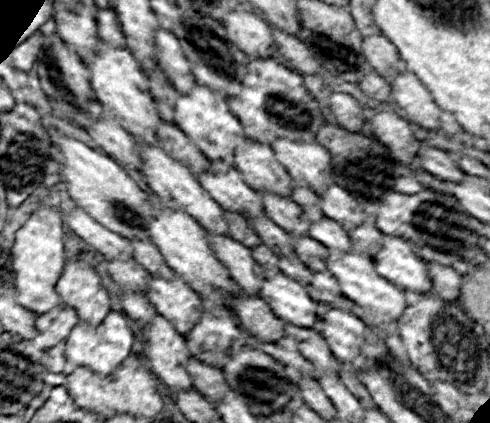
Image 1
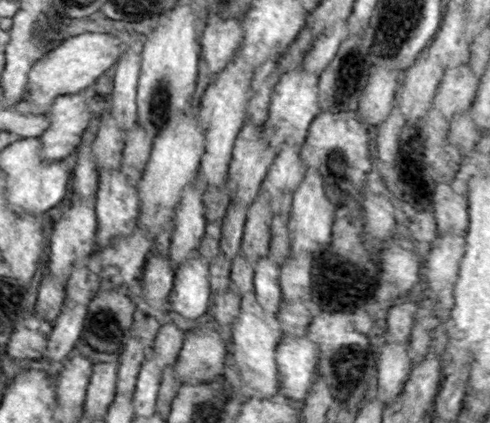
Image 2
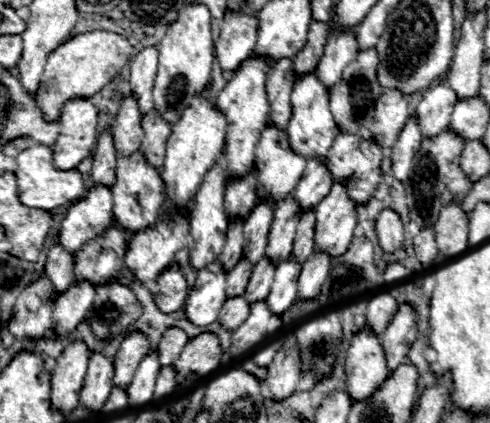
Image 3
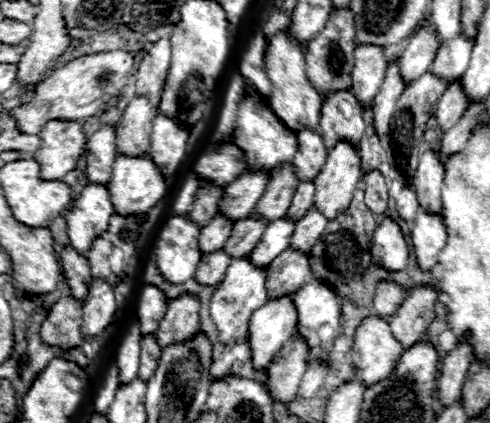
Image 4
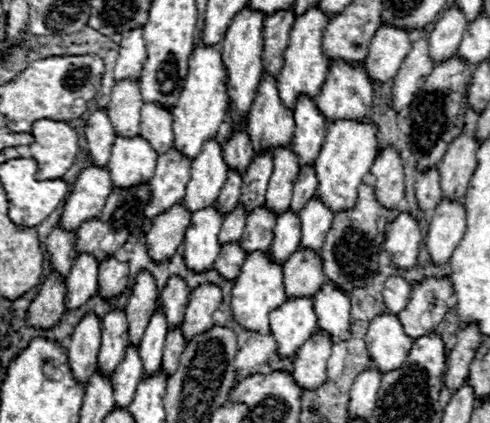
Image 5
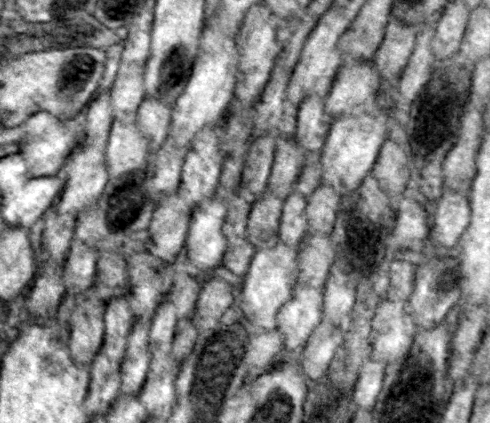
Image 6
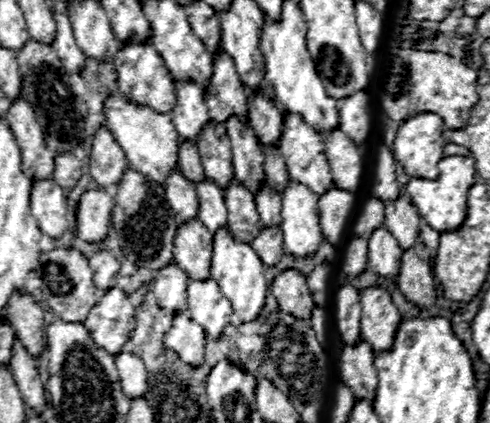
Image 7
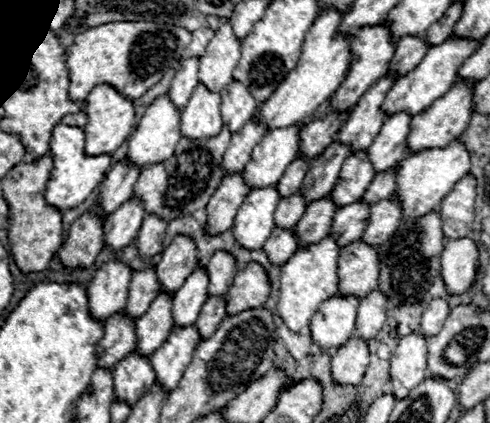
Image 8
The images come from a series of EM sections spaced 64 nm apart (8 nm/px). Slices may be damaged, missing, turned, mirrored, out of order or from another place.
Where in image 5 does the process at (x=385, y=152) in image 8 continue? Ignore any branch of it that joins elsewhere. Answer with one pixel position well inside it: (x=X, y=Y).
(x=310, y=126)

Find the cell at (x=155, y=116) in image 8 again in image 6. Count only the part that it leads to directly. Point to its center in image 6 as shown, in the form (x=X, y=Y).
(x=87, y=177)

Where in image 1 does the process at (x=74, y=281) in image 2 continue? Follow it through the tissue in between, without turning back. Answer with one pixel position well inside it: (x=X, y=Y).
(x=211, y=383)

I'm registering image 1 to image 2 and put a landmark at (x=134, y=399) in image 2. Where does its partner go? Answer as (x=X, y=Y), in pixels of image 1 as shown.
(x=336, y=405)

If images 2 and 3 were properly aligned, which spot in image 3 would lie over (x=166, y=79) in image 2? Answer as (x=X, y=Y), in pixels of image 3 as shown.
(x=180, y=82)

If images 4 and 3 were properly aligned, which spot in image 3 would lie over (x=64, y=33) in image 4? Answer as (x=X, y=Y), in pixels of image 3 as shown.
(x=65, y=6)

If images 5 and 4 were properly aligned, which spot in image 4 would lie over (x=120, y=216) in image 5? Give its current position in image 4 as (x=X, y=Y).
(x=127, y=227)

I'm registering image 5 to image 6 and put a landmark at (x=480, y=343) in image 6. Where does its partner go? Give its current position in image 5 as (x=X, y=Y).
(x=479, y=343)

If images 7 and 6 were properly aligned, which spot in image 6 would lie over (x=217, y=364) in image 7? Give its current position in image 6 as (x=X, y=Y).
(x=296, y=362)

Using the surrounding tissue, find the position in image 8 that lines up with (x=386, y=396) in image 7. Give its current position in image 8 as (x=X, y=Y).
(x=77, y=370)

